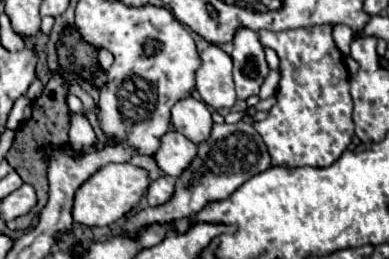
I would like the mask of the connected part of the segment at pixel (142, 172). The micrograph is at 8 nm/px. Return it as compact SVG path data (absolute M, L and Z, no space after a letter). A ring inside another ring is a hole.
M108 163L96 175L92 175L78 191L74 197L74 211L72 217L76 223L88 225L88 227L104 227L112 225L120 217L128 215L144 195L144 191L150 185L148 171L142 167L136 167L132 163Z

